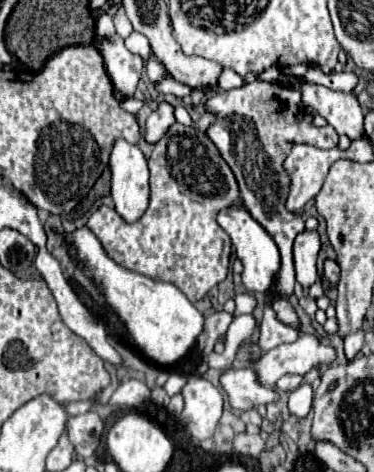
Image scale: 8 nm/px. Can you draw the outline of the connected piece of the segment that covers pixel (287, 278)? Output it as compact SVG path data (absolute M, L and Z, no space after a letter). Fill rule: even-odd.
M253 82L253 84L247 84L243 88L215 92L213 96L209 96L205 100L205 110L215 116L215 122L207 128L205 134L211 138L211 142L221 152L223 160L233 170L233 174L235 174L235 178L239 182L239 188L241 188L243 206L267 230L267 234L275 240L275 244L277 244L277 248L281 252L281 270L277 274L277 290L281 290L281 294L289 296L293 292L293 286L295 286L293 252L291 252L293 238L305 228L305 222L303 222L303 218L299 214L289 212L287 206L285 206L287 194L291 190L291 176L283 168L283 160L287 158L287 154L291 152L291 148L295 144L311 144L311 146L329 150L329 148L337 146L339 136L331 126L315 126L313 124L313 114L301 102L301 90L299 88L291 88L291 94L289 94L287 86L283 86L279 82Z

